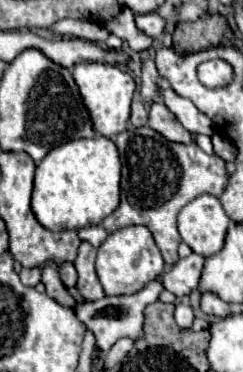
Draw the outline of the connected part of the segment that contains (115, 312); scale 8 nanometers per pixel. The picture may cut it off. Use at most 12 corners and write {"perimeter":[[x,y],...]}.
{"perimeter":[[160,281],[122,297],[76,305],[78,319],[108,351],[120,337],[142,335],[142,311]]}

